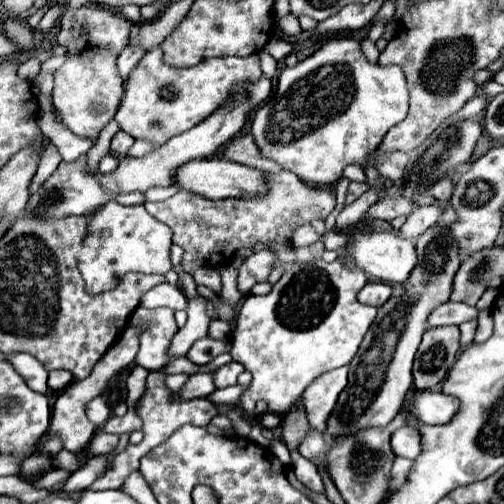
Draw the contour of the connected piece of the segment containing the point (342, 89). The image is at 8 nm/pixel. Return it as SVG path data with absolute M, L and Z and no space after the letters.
M331 38L313 56L293 68L285 66L281 70L277 92L273 100L257 108L251 132L263 156L313 186L331 186L341 178L347 164L359 164L367 183L380 189L380 200L387 196L387 189L379 181L377 169L366 167L365 162L389 128L405 120L407 110L409 92L399 66L369 64L357 40Z

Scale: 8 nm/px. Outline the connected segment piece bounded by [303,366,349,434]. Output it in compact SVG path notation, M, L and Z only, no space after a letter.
M349 366L331 370L331 372L319 376L305 390L303 406L307 410L307 418L309 418L311 426L323 434L327 430L327 418L337 402L337 396L347 386L347 372L349 372Z

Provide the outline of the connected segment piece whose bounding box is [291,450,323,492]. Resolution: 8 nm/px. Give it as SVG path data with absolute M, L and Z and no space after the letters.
M297 450L291 452L291 466L293 466L297 480L301 480L307 488L311 488L315 492L323 492L323 482L321 482L319 470L315 468L315 464L311 464L307 458L303 458Z

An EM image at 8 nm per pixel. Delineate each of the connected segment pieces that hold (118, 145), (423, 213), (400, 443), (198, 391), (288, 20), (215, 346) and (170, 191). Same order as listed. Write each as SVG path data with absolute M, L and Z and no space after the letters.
M119 130L119 132L113 136L113 140L111 140L111 150L119 152L121 156L125 156L125 154L127 154L127 150L133 146L133 142L135 142L135 140L133 140L127 132Z
M421 206L411 216L407 216L405 224L401 226L401 236L407 240L415 240L427 228L431 228L439 220L441 208L439 206Z
M413 426L399 428L399 430L393 434L391 444L393 444L393 452L395 452L397 456L415 460L415 458L421 454L421 434L419 434L419 430L413 430Z
M205 372L205 374L193 374L185 388L181 388L175 396L177 398L183 398L183 400L191 400L191 398L201 398L201 396L209 396L211 392L215 390L215 384L213 384L213 372Z
M293 14L283 16L283 18L279 20L279 24L281 24L283 34L289 34L289 36L297 36L297 34L301 34L301 26L299 26L299 22L297 22L297 18L295 18Z
M203 338L203 340L197 340L191 350L186 354L187 358L199 366L203 364L209 364L215 356L223 354L223 352L229 352L231 350L231 342L225 342L225 340L213 340L213 338Z
M176 184L169 187L153 187L147 190L145 199L146 201L163 201L175 195L180 190L181 188Z

